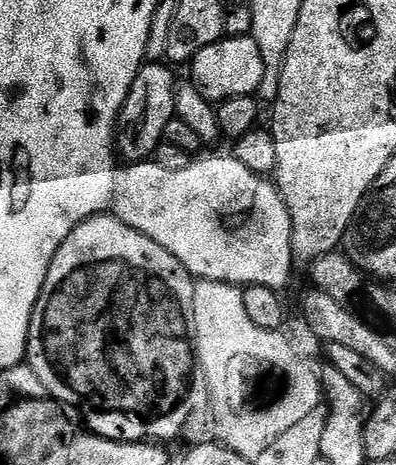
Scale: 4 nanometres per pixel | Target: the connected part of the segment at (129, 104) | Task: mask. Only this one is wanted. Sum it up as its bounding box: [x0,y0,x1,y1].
[116,64,176,163]

